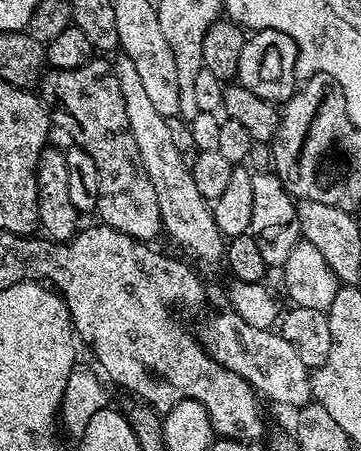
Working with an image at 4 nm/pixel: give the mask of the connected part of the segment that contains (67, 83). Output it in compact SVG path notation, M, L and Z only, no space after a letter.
M93 58L74 70L45 71L40 78L38 95L50 113L51 123L55 127L57 124L72 139L71 143L75 147L86 150L86 154L94 158L94 166L98 166L98 202L95 215L99 223L122 234L130 234L130 238L135 240L152 242L162 232L158 194L154 194L154 186L150 186L146 166L142 166L142 154L138 154L134 134L130 134L130 118L126 118L126 102L122 102L122 89L118 87L116 69L109 61L107 64L104 60L107 59Z

